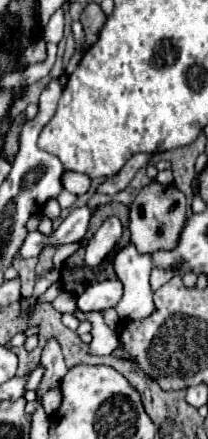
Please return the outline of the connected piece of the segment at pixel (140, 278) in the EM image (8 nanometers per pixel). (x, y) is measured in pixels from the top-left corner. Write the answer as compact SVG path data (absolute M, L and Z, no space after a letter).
M130 243L116 251L112 259L114 271L124 285L124 295L116 305L120 319L144 319L154 311L152 289L150 289L150 271L152 257L148 253L138 253L138 249Z

